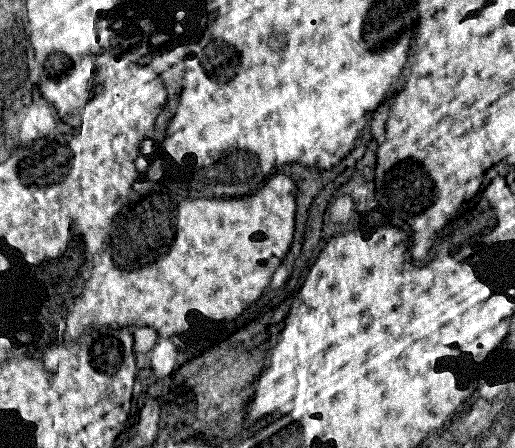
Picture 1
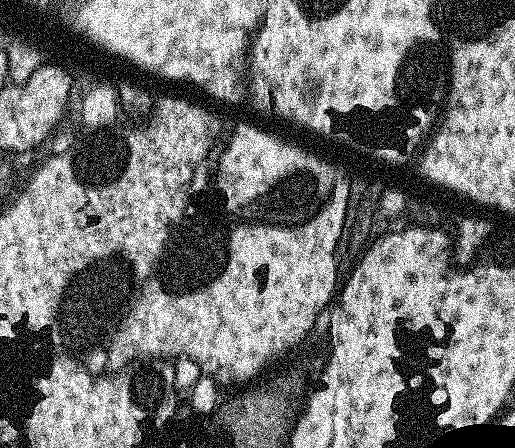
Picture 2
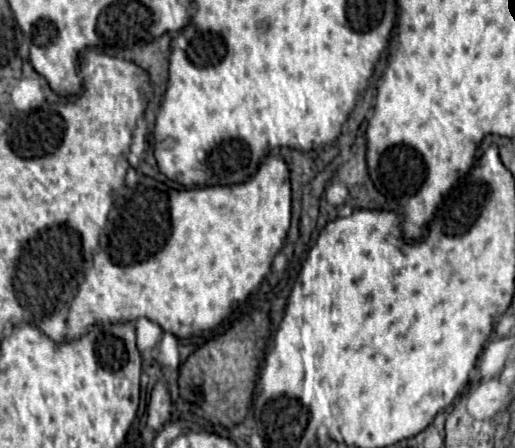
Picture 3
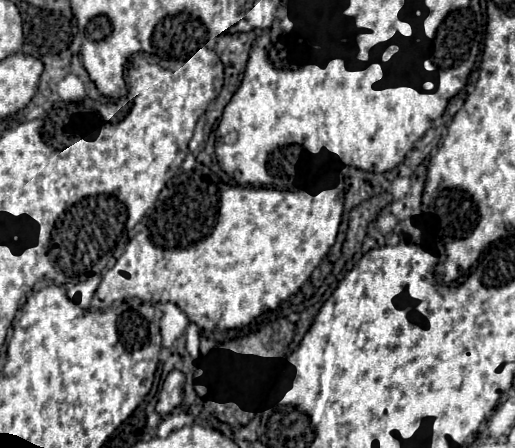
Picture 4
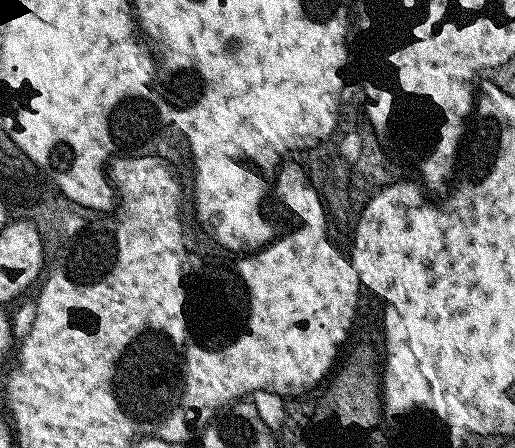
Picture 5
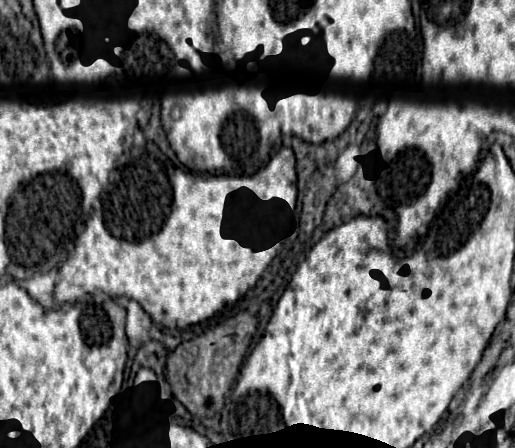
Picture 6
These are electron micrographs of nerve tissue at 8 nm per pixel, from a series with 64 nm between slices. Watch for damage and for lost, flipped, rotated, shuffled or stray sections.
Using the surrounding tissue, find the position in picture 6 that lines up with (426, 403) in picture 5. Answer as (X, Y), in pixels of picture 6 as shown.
(277, 396)

